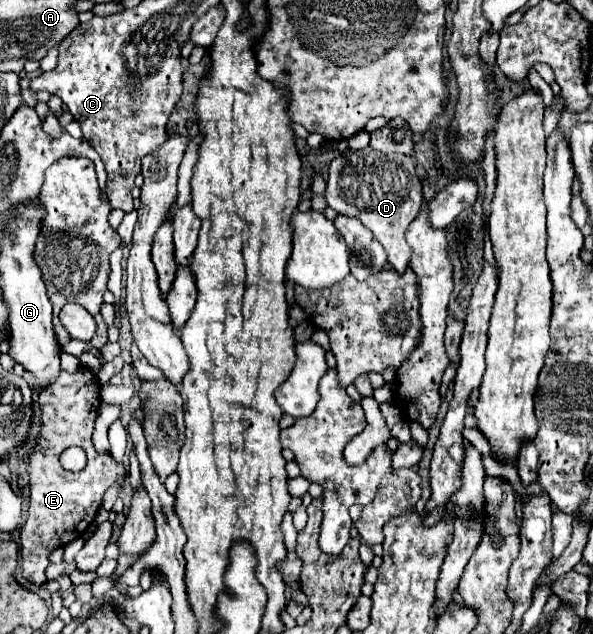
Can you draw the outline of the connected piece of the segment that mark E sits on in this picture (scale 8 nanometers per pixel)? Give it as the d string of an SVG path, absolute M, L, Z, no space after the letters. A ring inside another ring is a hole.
M79 365L75 373L61 371L59 377L39 393L39 433L27 453L31 501L27 521L21 527L21 573L37 587L47 583L45 569L49 567L49 553L77 539L93 523L105 491L127 475L123 463L117 463L109 453L99 453L91 441L99 411L99 389L101 383L97 375L89 367ZM71 445L79 445L87 453L87 465L79 473L65 471L59 463L59 455Z

